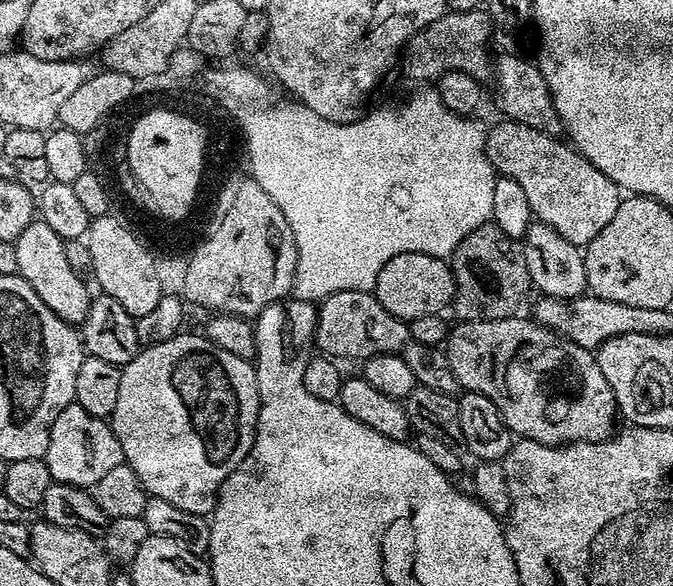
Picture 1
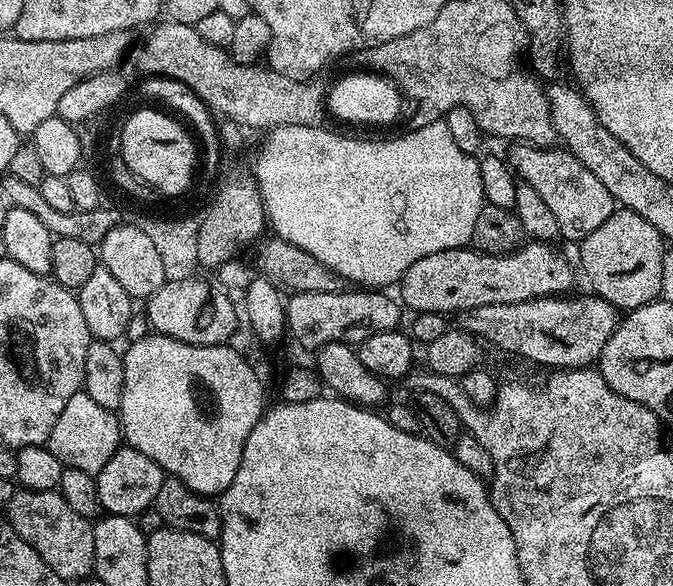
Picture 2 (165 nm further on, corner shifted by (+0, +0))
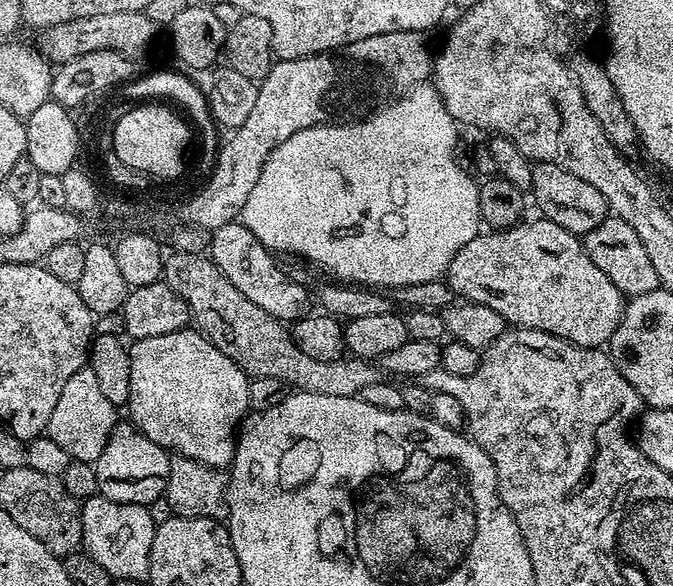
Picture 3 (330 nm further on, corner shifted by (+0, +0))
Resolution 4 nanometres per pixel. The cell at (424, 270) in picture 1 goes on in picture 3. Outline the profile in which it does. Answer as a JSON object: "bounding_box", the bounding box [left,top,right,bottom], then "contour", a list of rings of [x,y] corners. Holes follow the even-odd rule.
{"bounding_box":[446,219,624,348],"contour":[[[535,219],[529,224],[521,222],[503,230],[481,231],[473,240],[466,242],[466,246],[454,254],[454,262],[450,262],[446,273],[448,287],[467,303],[498,310],[509,325],[542,330],[583,348],[607,345],[614,330],[618,330],[618,322],[624,317],[624,293],[610,282],[610,278],[606,278],[606,274],[602,274],[602,270],[598,270],[598,266],[594,266],[594,262],[590,262],[590,254],[586,254],[581,237],[570,230],[562,230],[562,226],[549,220]]]}

